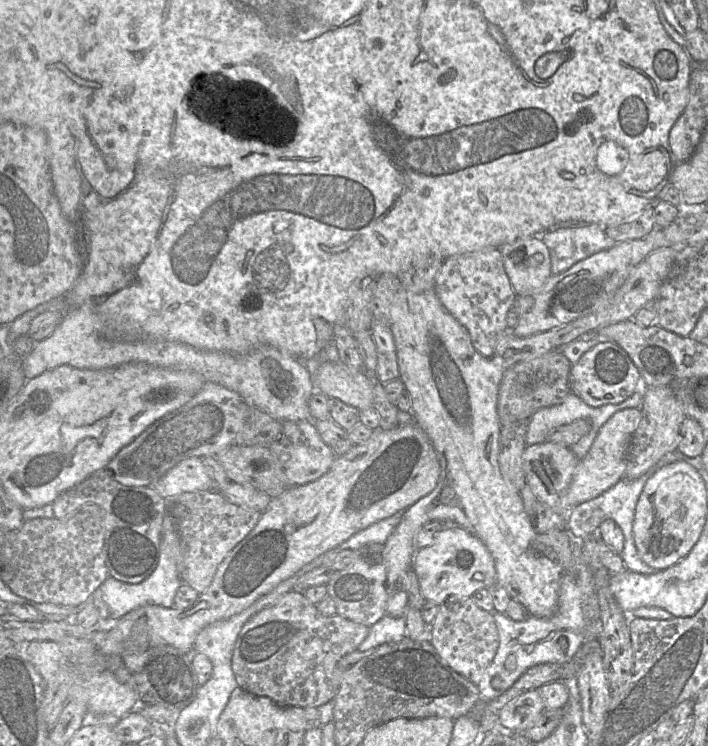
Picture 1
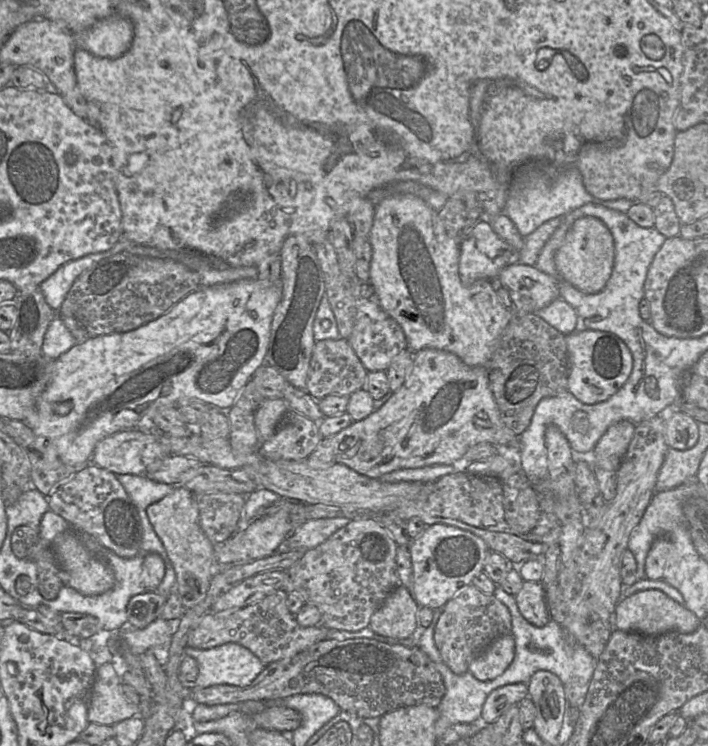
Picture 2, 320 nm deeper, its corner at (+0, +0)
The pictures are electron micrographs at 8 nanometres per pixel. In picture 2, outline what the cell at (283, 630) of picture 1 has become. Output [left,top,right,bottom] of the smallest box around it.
[187,589,329,666]

